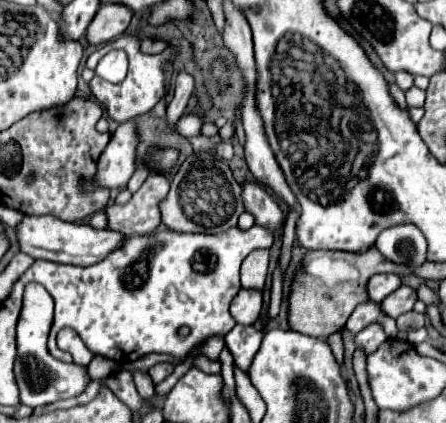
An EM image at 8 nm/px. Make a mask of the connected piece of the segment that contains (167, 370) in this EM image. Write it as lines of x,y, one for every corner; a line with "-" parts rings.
156,363
154,367
150,367
150,371
148,371
148,375
152,377
152,381
158,385
158,383
162,383
170,373
174,371
174,367
172,367
172,363

